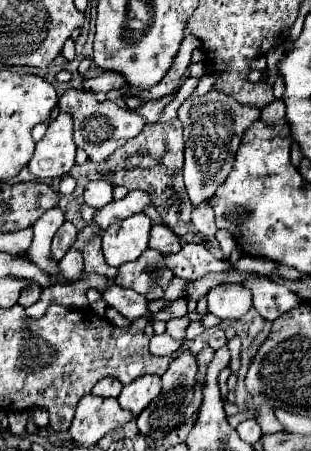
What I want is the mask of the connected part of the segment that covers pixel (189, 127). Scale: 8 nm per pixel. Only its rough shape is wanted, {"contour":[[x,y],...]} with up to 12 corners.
{"contour":[[222,91],[180,107],[184,183],[210,199],[260,109]]}

